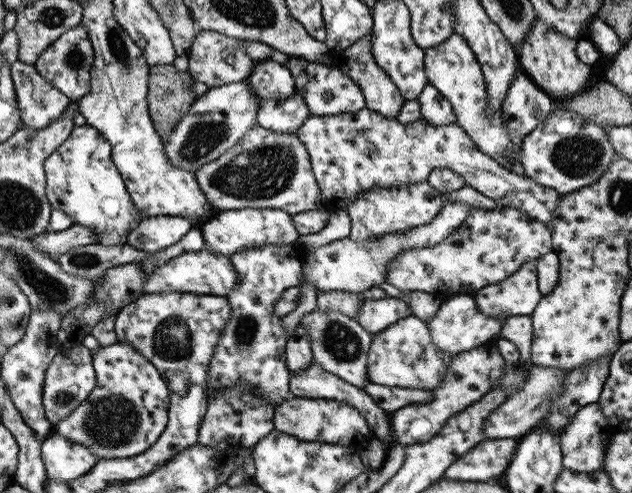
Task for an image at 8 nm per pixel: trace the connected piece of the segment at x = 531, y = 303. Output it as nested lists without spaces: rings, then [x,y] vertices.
[[[525,262],[512,276],[506,280],[475,291],[474,301],[485,315],[499,318],[502,323],[505,318],[516,315],[530,316],[541,301],[542,293],[537,285],[536,262]]]

